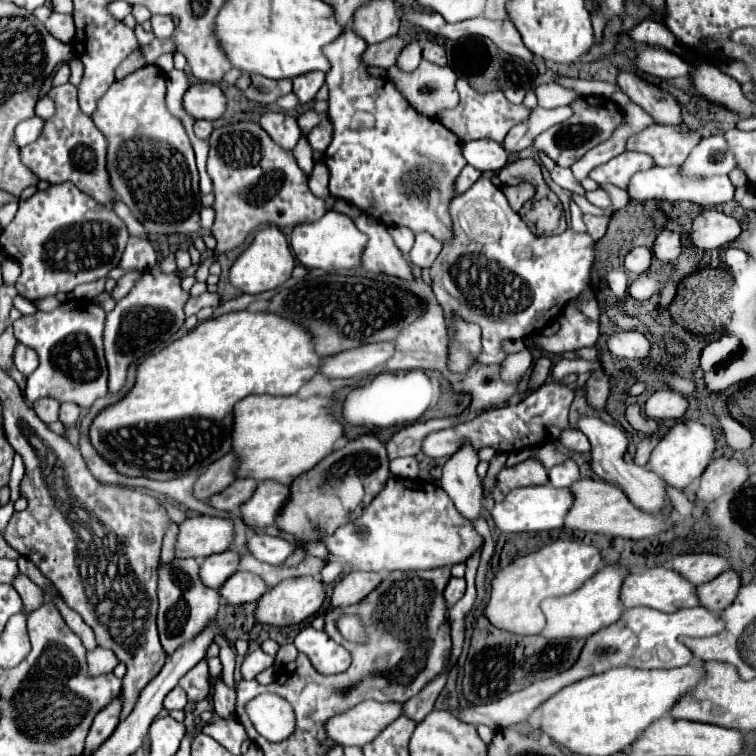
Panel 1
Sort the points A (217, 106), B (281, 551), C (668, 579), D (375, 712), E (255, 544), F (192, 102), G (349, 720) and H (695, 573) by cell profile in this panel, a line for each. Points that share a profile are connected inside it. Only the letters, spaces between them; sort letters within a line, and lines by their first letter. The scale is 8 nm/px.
A F
B E
C
D G
H

